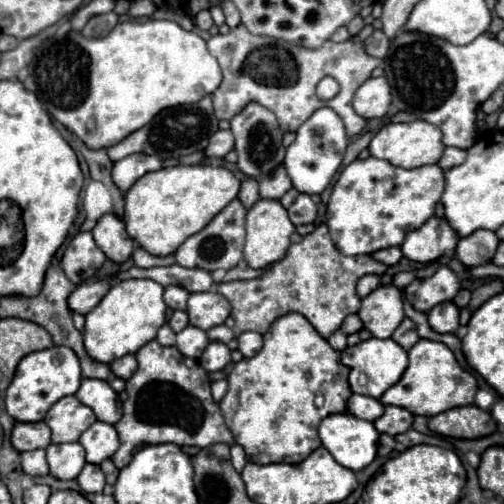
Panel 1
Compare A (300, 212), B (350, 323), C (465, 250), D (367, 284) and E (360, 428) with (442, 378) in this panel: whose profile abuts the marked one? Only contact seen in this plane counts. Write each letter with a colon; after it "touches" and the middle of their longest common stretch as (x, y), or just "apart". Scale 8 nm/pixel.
A: apart
B: apart
C: apart
D: apart
E: apart

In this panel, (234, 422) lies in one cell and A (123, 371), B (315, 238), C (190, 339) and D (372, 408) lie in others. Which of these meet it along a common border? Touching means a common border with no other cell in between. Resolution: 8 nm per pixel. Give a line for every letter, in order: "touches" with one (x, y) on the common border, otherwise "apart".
A: apart
B: touches (302, 316)
C: apart
D: touches (346, 402)

